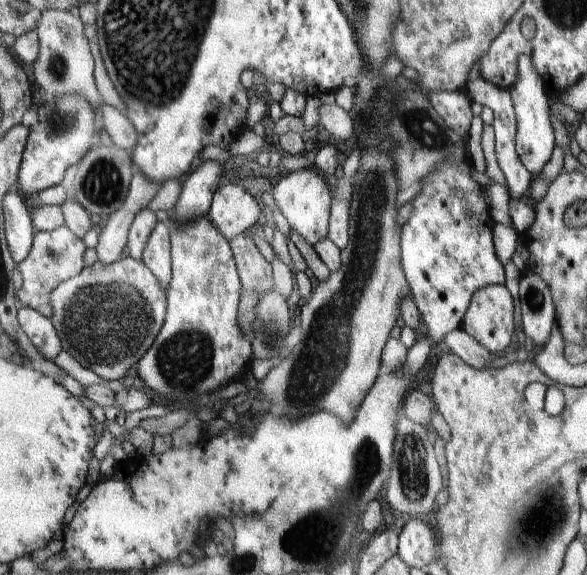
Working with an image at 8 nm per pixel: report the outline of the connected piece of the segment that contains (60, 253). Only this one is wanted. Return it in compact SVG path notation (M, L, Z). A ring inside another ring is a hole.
M66 225L48 231L35 231L28 256L17 266L23 282L18 290L18 300L24 307L33 308L42 316L53 315L50 293L61 283L75 277L84 266L86 245Z

